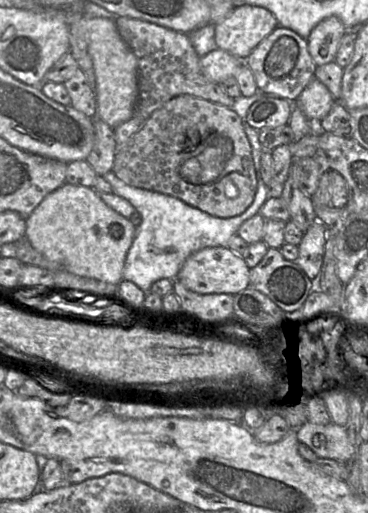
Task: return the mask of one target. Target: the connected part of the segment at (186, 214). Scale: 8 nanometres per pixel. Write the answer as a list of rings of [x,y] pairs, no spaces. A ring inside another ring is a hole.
[[[258,89],[250,97],[241,95],[231,106],[231,109],[243,120],[244,130],[252,148],[258,183],[252,204],[242,214],[231,218],[215,217],[173,196],[129,186],[120,180],[113,171],[102,176],[112,186],[113,193],[129,201],[141,215],[141,223],[136,227],[133,242],[126,255],[122,272],[124,280],[133,282],[144,292],[149,292],[155,281],[163,278],[175,279],[185,260],[194,252],[206,247],[227,247],[228,240],[237,234],[242,223],[259,214],[262,205],[269,198],[268,187],[264,184],[261,176],[261,155],[264,149],[259,141],[259,131],[251,127],[245,118],[250,106],[263,95],[265,94]]]

